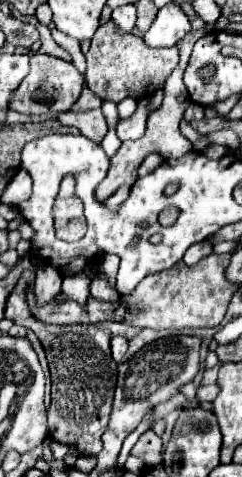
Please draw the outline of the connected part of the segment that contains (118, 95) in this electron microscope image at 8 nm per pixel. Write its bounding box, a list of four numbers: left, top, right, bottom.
[50,18,178,102]

